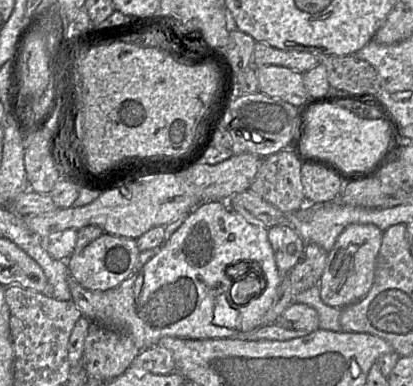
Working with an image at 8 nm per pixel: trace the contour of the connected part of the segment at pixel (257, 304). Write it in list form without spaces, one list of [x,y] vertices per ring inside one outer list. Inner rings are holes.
[[[227,201],[201,202],[187,216],[183,224],[172,234],[169,240],[158,247],[157,254],[140,270],[132,273],[118,286],[106,291],[87,290],[72,276],[67,284],[71,300],[91,322],[107,328],[129,334],[135,345],[144,350],[157,345],[163,337],[187,339],[230,338],[242,332],[249,332],[262,326],[262,318],[270,308],[282,280],[272,246],[268,239],[268,228],[253,217],[243,207],[231,207]],[[228,266],[233,266],[232,276],[242,274],[245,266],[249,271],[259,271],[265,279],[265,288],[256,298],[247,304],[237,306],[230,298],[230,289],[234,280],[226,274]]]

